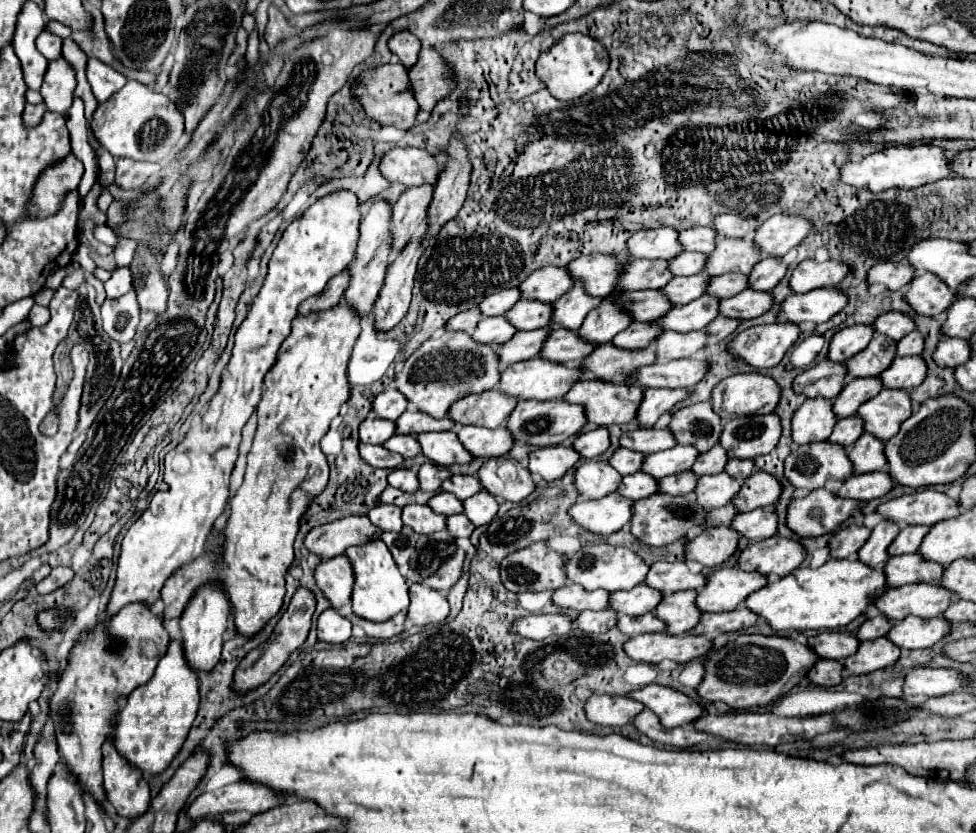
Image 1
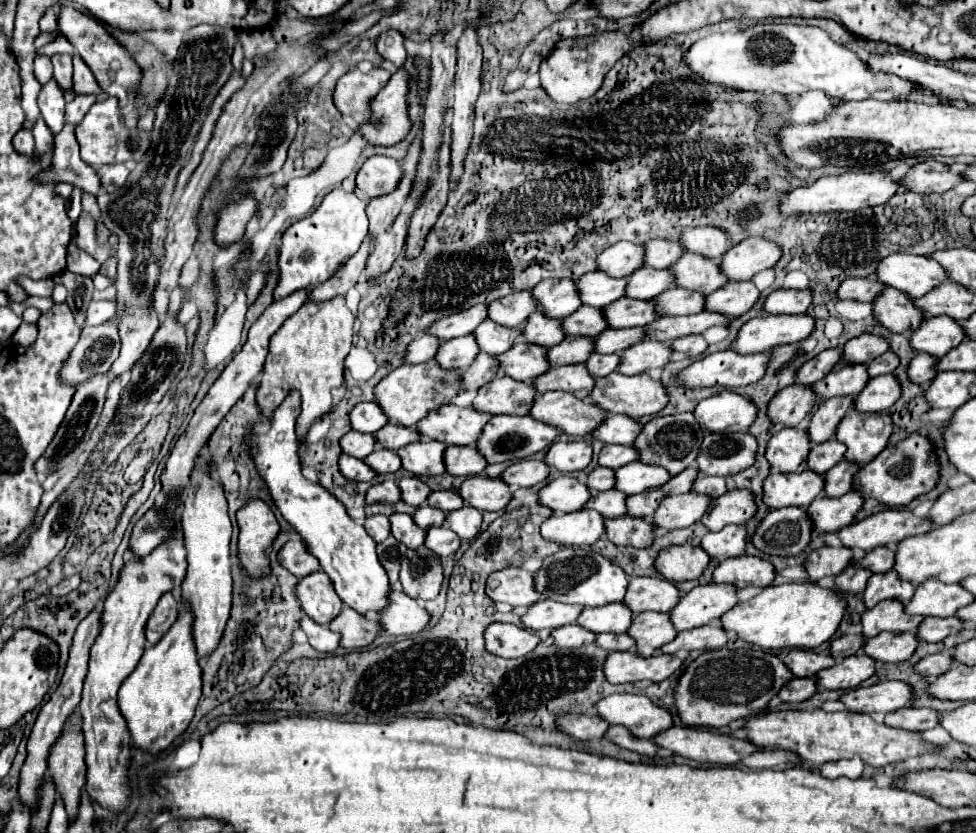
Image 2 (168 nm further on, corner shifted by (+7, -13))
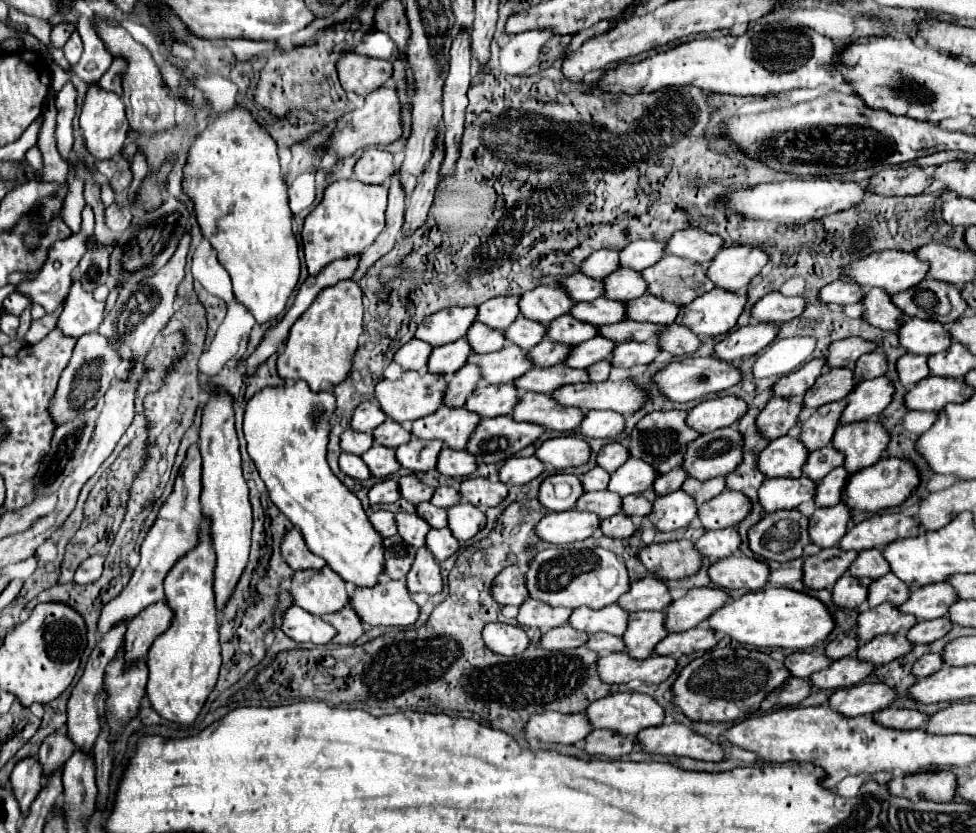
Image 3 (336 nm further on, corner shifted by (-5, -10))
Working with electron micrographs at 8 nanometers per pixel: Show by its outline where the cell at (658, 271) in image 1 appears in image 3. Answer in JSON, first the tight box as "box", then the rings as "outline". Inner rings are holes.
{"box":[560,273,604,301],"outline":[[[576,273],[576,275],[570,275],[568,279],[560,281],[568,295],[572,295],[574,301],[594,301],[598,297],[604,297],[604,281],[602,279],[594,279],[594,277],[588,277],[588,275],[582,275],[582,273]]]}

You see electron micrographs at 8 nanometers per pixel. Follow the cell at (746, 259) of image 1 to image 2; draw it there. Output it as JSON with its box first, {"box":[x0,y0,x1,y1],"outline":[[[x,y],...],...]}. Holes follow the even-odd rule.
{"box":[666,252,728,294],"outline":[[[692,252],[682,254],[678,262],[668,266],[666,270],[674,276],[676,288],[684,288],[700,294],[710,294],[712,290],[718,290],[728,282],[724,274],[720,274],[718,264]]]}

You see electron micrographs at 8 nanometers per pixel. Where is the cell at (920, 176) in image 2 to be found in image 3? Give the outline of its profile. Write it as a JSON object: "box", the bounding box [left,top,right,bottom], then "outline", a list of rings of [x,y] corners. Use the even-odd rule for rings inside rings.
{"box":[868,165,932,195],"outline":[[[918,165],[910,167],[886,167],[872,177],[868,191],[876,195],[920,195],[932,185],[932,175]]]}

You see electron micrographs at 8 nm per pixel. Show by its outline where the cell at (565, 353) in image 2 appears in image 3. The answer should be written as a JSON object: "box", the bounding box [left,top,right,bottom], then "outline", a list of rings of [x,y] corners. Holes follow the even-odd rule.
{"box":[528,339,574,367],"outline":[[[544,339],[542,343],[538,343],[528,357],[532,359],[534,367],[552,367],[558,363],[566,363],[570,351],[574,349],[574,345],[566,345],[566,343],[554,343],[552,339]]]}

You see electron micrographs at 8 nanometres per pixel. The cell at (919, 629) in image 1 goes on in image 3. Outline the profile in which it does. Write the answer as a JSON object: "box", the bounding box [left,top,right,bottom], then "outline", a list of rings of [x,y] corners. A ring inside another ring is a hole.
{"box":[856,635,912,667],"outline":[[[878,635],[876,639],[864,643],[858,647],[856,657],[862,661],[870,661],[876,667],[886,665],[894,659],[900,659],[912,651],[912,643],[906,639],[906,635]]]}

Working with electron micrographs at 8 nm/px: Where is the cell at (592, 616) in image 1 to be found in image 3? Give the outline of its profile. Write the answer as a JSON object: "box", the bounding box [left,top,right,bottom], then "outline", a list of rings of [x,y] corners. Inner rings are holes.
{"box":[542,623,588,649],"outline":[[[568,623],[550,629],[548,633],[542,635],[544,649],[572,649],[572,647],[582,647],[586,641],[588,641],[588,633],[578,631]]]}

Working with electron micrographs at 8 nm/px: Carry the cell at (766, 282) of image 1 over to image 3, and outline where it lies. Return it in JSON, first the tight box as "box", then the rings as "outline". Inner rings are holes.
{"box":[676,287,746,337],"outline":[[[720,287],[696,297],[692,303],[684,305],[676,323],[686,325],[696,335],[714,337],[732,331],[746,307],[746,293],[722,291]]]}

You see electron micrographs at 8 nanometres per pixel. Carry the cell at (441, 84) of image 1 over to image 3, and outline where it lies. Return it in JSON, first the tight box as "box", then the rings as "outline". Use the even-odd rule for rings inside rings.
{"box":[330,87,402,157],"outline":[[[380,87],[366,97],[362,109],[350,111],[338,119],[330,145],[336,147],[340,157],[348,157],[348,155],[356,153],[358,149],[366,149],[366,147],[390,145],[396,139],[400,139],[400,135],[402,135],[400,113],[402,113],[402,105],[396,95],[396,89],[394,87]]]}

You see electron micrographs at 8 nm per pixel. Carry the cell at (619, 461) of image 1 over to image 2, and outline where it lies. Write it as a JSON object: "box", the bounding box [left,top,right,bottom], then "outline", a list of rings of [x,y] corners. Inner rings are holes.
{"box":[586,468,614,492],"outline":[[[594,468],[586,478],[586,486],[592,492],[610,490],[614,486],[614,470],[610,470],[610,468]]]}

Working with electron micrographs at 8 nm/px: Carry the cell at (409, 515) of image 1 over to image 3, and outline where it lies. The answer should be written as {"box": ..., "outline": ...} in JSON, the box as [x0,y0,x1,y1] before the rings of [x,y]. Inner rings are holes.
{"box":[396,513,430,547],"outline":[[[398,513],[396,515],[396,525],[398,533],[406,543],[412,547],[424,547],[426,545],[426,535],[430,531],[430,525],[420,517],[420,515],[410,515],[410,513]]]}

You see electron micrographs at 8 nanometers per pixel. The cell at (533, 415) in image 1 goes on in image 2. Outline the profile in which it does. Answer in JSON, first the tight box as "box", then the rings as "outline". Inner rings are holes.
{"box":[476,416,558,464],"outline":[[[492,416],[476,442],[476,450],[486,458],[488,464],[516,462],[536,454],[538,450],[544,450],[544,444],[552,444],[556,436],[558,436],[556,428],[538,422],[530,416]]]}

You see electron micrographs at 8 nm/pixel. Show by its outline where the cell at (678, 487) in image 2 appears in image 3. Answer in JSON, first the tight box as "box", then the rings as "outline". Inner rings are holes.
{"box":[654,469,688,495],"outline":[[[676,469],[676,471],[670,471],[666,475],[660,475],[656,477],[656,483],[654,483],[654,491],[656,495],[668,495],[672,491],[678,491],[682,489],[682,483],[684,479],[688,479],[688,473],[684,469]]]}

